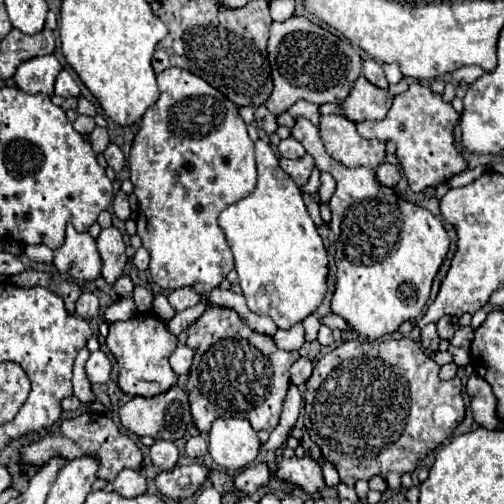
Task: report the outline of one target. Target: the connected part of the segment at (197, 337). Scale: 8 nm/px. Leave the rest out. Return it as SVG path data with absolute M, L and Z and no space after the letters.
M208 306L204 314L188 328L188 342L194 348L194 362L188 376L188 400L194 424L200 432L208 432L216 418L244 418L254 430L274 430L280 422L282 404L290 386L290 366L298 360L298 352L278 350L272 336L254 332L232 308Z

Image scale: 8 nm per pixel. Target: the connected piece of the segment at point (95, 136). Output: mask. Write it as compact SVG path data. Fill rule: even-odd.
M96 126L96 130L90 134L90 144L94 146L96 152L102 152L108 146L108 130Z

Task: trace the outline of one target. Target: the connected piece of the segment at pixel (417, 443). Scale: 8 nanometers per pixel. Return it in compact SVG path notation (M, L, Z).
M402 338L402 340L380 340L376 344L370 344L366 340L342 342L336 350L324 354L316 362L314 372L308 378L306 392L304 392L304 400L306 400L306 430L308 430L310 438L322 450L322 456L336 466L336 470L340 474L340 480L346 486L354 486L354 482L360 480L360 478L362 480L370 480L372 476L382 476L388 482L388 488L398 490L400 488L400 476L404 472L414 472L414 468L418 466L418 462L424 460L430 450L438 448L444 440L448 440L452 436L452 432L456 430L456 426L464 420L464 400L462 400L462 394L460 394L462 392L462 384L460 384L460 378L440 380L438 372L440 372L440 366L428 354L424 354L424 350L414 340L408 340L408 338Z

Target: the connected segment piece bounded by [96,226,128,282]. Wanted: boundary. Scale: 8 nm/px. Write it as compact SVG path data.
M110 226L100 232L100 236L96 238L96 244L102 258L102 276L108 282L108 266L124 266L128 260L124 254L124 240L120 230Z

